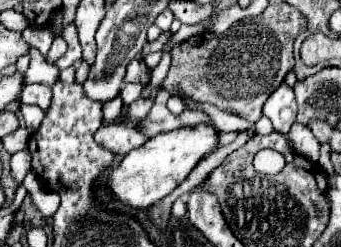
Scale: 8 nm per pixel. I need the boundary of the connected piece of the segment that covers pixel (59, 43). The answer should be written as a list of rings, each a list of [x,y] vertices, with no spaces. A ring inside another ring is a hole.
[[[56,38],[54,44],[52,44],[52,48],[50,48],[50,52],[48,52],[48,58],[46,58],[46,60],[48,60],[50,64],[54,64],[54,60],[58,60],[60,56],[64,56],[66,48],[68,48],[68,46],[66,46],[66,40],[64,40],[64,38]]]

